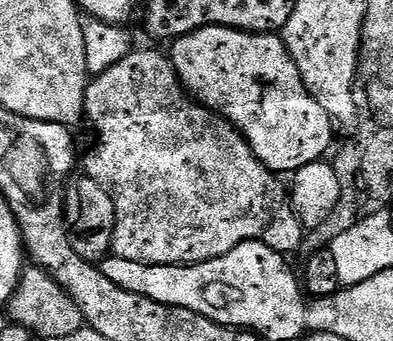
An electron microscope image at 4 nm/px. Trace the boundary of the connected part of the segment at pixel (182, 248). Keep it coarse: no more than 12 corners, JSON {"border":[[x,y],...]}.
{"border":[[134,50],[95,77],[82,168],[111,255],[201,264],[263,237],[277,177]]}

